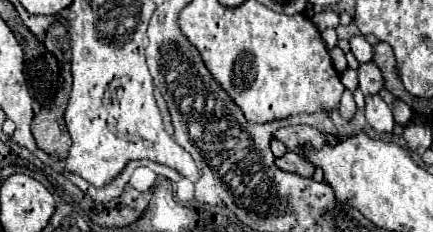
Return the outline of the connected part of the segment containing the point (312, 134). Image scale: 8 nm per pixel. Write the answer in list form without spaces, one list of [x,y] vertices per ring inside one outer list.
[[[284,126],[284,128],[278,128],[276,132],[272,132],[272,136],[276,140],[282,140],[286,144],[288,150],[300,154],[300,146],[310,142],[314,148],[322,146],[322,144],[328,144],[332,142],[330,136],[324,136],[320,130],[312,128],[312,126]]]

